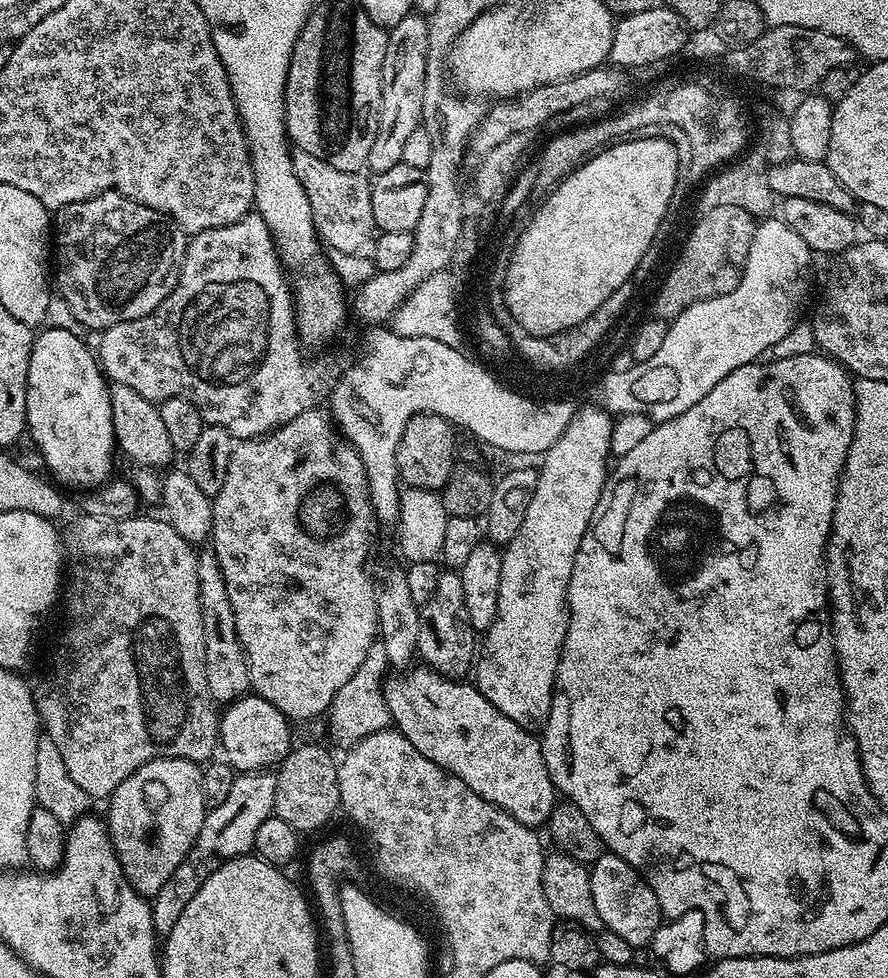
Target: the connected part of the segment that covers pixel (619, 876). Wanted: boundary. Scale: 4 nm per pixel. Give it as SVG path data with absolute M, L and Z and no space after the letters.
M605 851L590 864L590 890L594 893L594 906L598 910L598 918L602 918L607 931L626 938L626 942L630 942L632 949L651 945L654 934L662 922L662 913L658 906L658 898L654 898L654 890L650 890L650 886L640 877L638 870L634 870L613 852Z

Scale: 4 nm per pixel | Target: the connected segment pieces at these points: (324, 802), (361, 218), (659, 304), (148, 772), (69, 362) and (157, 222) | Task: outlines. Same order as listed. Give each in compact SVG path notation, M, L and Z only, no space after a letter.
M316 744L293 747L280 761L276 778L276 806L274 815L282 822L290 822L294 830L301 834L316 832L341 807L338 786L338 764L324 748Z
M299 150L293 151L292 161L294 174L298 174L298 182L302 182L306 198L310 198L312 216L316 219L321 241L327 247L329 244L332 252L363 253L373 243L377 231L372 205L372 180L363 171L334 170L330 162L322 162Z
M742 206L705 207L703 211L704 217L689 230L680 253L675 253L677 266L665 271L664 281L656 292L652 308L659 319L671 322L694 302L730 294L747 269L748 247L754 238L757 217Z
M162 758L146 762L122 786L107 797L108 836L116 851L118 862L130 886L139 896L151 898L162 890L170 874L178 870L178 862L186 858L206 815L202 786L201 765L182 758Z
M45 327L43 331L41 336L39 333L32 341L26 390L27 431L30 433L30 440L32 436L36 443L33 445L35 451L40 453L43 467L46 466L52 471L51 479L57 485L65 489L92 490L103 485L113 475L112 451L116 452L118 448L114 418L111 414L110 384L93 349L91 352L83 344L85 341L81 337L75 336L69 330Z
M104 192L101 196L68 204L54 216L55 291L88 330L103 330L118 322L150 316L170 291L169 280L185 244L185 233L175 220L117 192Z

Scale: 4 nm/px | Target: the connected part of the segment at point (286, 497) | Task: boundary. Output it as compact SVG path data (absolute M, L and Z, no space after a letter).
M316 406L308 408L302 414L298 414L298 418L286 422L264 436L257 436L255 440L239 441L230 454L230 470L226 470L226 482L222 482L222 490L212 501L214 522L210 546L216 553L216 561L222 570L222 578L230 594L230 606L234 610L234 626L238 630L240 644L248 658L248 687L292 722L308 720L311 716L323 717L329 711L335 692L353 677L358 666L361 666L363 659L366 658L371 644L378 640L380 626L380 615L376 609L378 588L375 583L372 585L372 576L368 573L368 555L372 552L374 509L368 498L362 458L347 442L340 442L336 448L337 437L334 435L333 425L329 417L325 413L324 417L318 408Z

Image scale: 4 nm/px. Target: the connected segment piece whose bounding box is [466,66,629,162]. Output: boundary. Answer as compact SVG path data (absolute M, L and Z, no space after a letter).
M601 66L591 68L577 76L571 76L558 82L550 82L546 86L538 86L529 92L523 92L519 98L509 98L503 102L493 103L493 108L480 120L477 128L473 127L470 139L466 144L467 159L478 162L511 136L524 136L528 132L536 132L543 124L588 104L591 100L600 100L603 96L612 96L620 92L628 84L629 73L615 66Z

